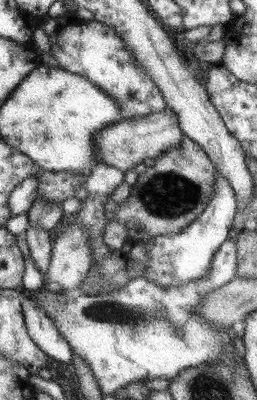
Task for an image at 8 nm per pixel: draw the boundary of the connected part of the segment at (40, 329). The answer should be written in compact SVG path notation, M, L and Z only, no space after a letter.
M26 294L22 300L22 316L32 341L46 355L60 362L70 363L73 351L62 337L62 332L56 328L54 320L46 314L46 310Z

